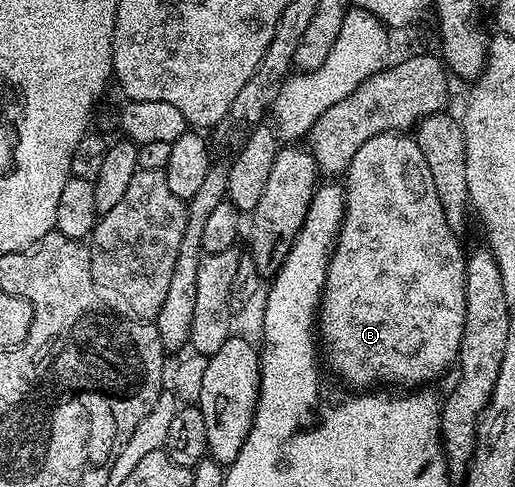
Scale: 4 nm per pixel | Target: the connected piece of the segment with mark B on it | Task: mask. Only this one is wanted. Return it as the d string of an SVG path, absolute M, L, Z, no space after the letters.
M387 131L378 133L378 137L370 137L370 141L366 141L366 145L358 149L358 153L354 153L346 172L347 179L344 192L344 220L340 223L340 232L336 234L336 245L328 262L324 294L320 296L318 312L318 339L322 344L322 355L326 360L327 370L329 367L338 378L345 379L352 389L372 389L377 385L392 385L388 383L401 383L404 386L401 388L416 389L421 385L431 384L428 382L438 378L451 363L453 366L460 354L462 329L466 325L465 248L460 248L461 240L454 233L450 233L450 225L446 225L446 213L442 213L442 205L438 201L438 189L434 189L426 157L422 157L422 149L418 149L411 134Z

